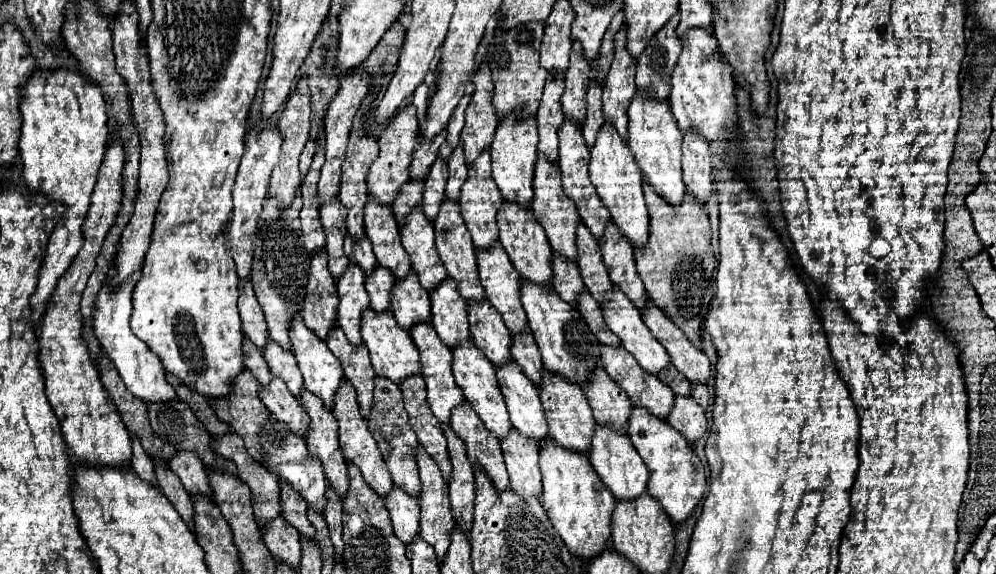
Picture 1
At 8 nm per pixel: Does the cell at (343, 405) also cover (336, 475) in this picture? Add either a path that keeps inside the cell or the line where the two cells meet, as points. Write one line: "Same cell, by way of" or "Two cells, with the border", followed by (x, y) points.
Two cells, with the border (332, 408), (339, 424), (338, 436), (343, 457), (348, 464)

